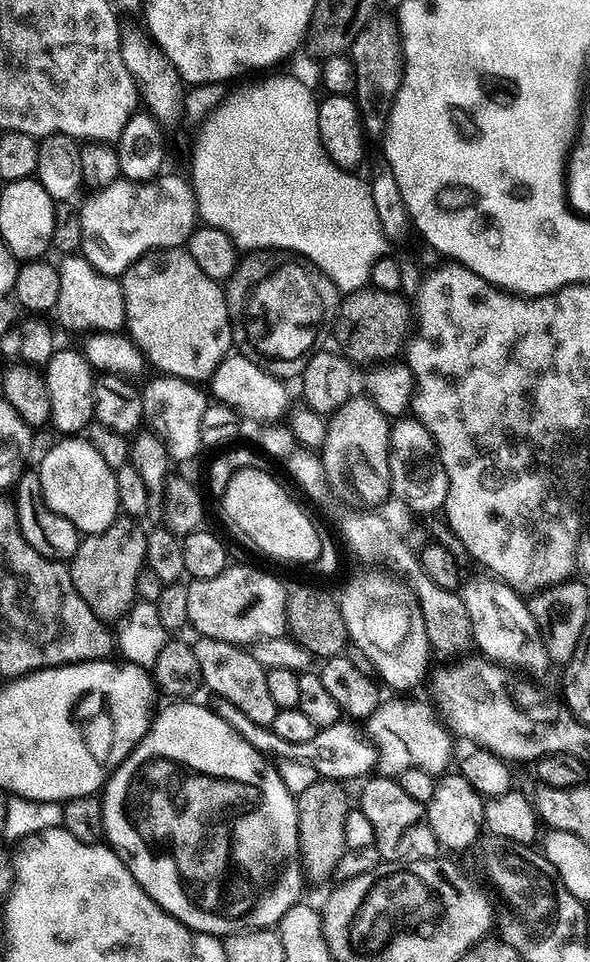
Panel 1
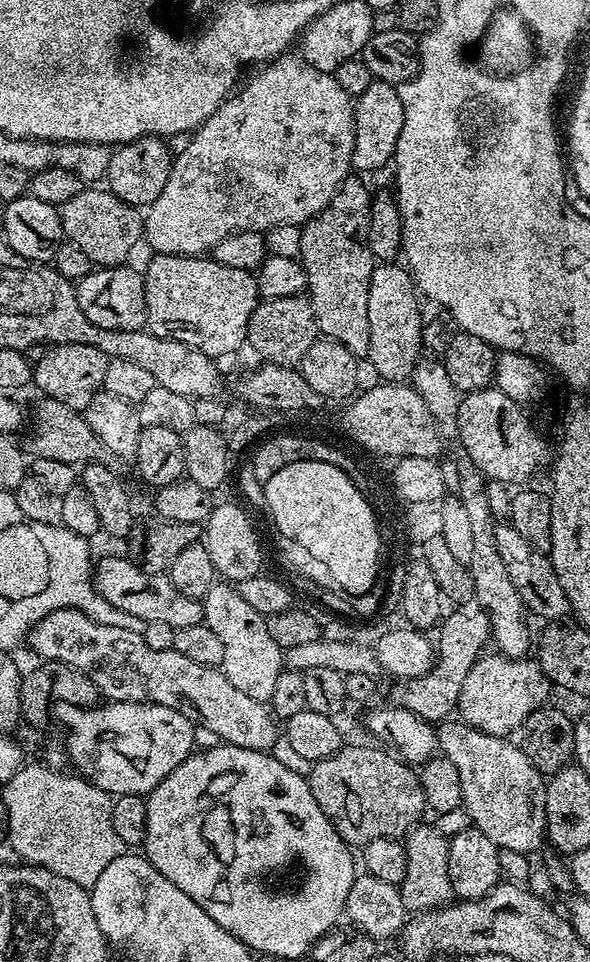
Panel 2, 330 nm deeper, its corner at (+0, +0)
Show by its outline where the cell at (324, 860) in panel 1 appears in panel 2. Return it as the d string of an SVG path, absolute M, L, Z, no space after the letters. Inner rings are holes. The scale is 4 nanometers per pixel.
M345 743L330 758L315 761L312 773L306 777L314 794L314 802L322 806L326 818L330 818L340 837L349 846L363 846L374 842L374 838L403 837L421 823L420 815L426 812L419 771L391 751L380 746L372 747L376 748Z

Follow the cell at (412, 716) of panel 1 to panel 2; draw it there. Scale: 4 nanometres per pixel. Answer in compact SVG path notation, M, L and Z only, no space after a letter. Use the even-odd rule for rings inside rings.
M501 654L488 655L481 655L477 659L476 664L470 670L470 674L466 674L466 682L462 682L458 716L461 721L464 721L470 727L477 728L478 731L508 738L520 729L522 722L526 722L526 718L530 718L530 714L534 714L534 710L545 707L547 700L544 699L548 696L550 682L544 677L544 671L535 659L512 659Z

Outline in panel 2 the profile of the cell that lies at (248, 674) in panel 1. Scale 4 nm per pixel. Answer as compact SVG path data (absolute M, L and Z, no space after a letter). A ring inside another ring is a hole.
M217 582L212 585L208 595L202 600L204 618L202 623L210 626L222 642L222 662L220 668L224 676L230 678L233 686L238 686L242 694L261 702L271 701L274 686L278 678L286 671L284 663L285 649L274 642L268 629L268 620L246 598L242 598L239 587L228 582Z

